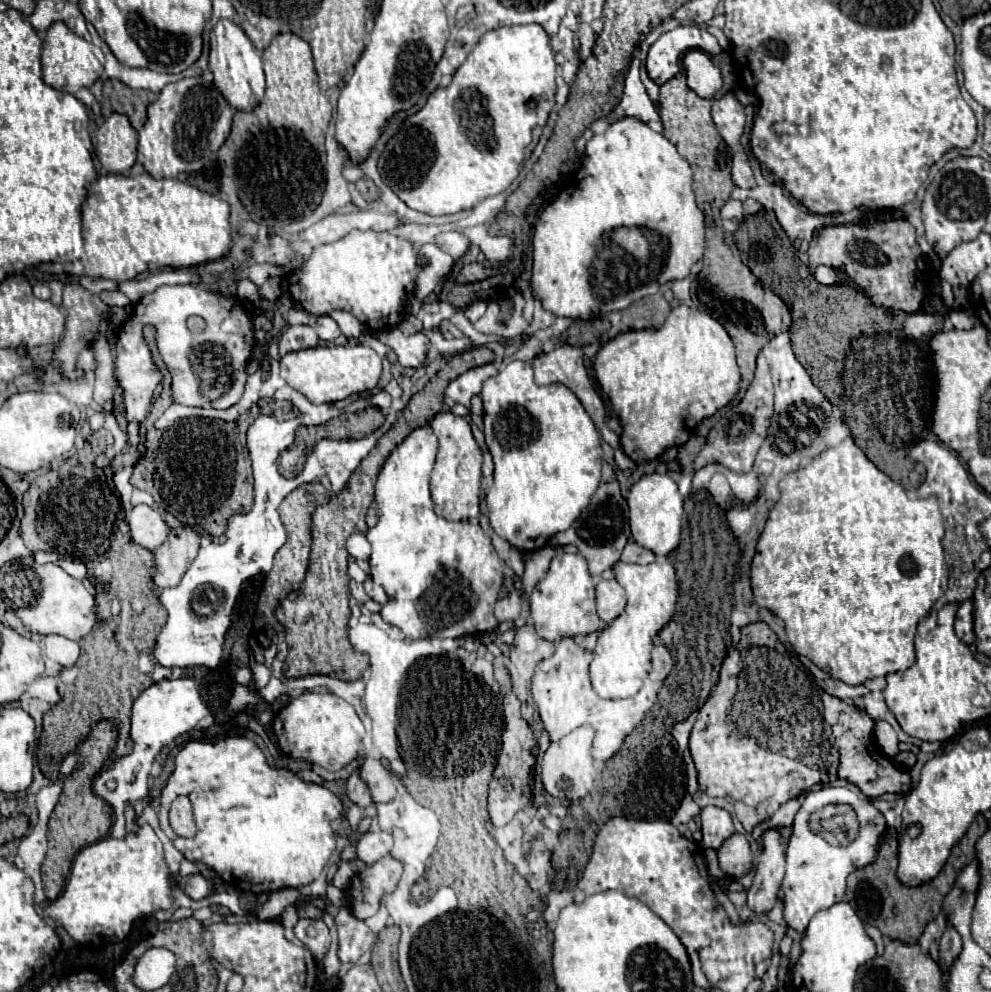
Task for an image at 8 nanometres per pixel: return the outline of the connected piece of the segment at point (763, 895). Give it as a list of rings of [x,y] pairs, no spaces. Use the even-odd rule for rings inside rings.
[[[766,830],[762,836],[762,852],[758,856],[756,874],[748,888],[750,910],[762,914],[774,908],[784,876],[784,854],[786,850],[780,840],[780,832]]]

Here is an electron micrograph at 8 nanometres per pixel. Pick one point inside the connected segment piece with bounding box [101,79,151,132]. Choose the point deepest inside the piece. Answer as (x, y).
(118, 98)

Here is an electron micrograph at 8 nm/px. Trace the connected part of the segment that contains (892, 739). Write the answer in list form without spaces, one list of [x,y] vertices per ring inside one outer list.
[[[876,722],[874,734],[876,734],[876,742],[880,744],[882,752],[884,752],[888,758],[894,758],[894,756],[900,752],[900,750],[898,750],[896,732],[894,732],[894,728],[892,728],[888,722]]]

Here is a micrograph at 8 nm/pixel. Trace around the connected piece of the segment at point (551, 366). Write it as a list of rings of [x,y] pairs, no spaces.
[[[568,344],[558,346],[558,348],[554,348],[554,350],[548,352],[548,354],[540,354],[540,356],[536,356],[534,362],[532,362],[532,368],[534,368],[534,374],[536,374],[536,384],[552,384],[552,382],[560,382],[560,384],[568,386],[568,388],[578,396],[578,400],[582,402],[582,406],[586,408],[586,412],[588,412],[590,418],[594,420],[596,428],[598,428],[600,434],[604,436],[604,440],[610,442],[610,444],[614,444],[614,448],[620,448],[618,436],[612,434],[612,432],[608,430],[608,426],[606,426],[604,404],[602,404],[602,400],[600,400],[596,388],[592,386],[592,382],[590,382],[590,378],[588,378],[588,372],[586,372],[586,368],[584,368],[584,358],[582,358],[580,348],[576,348],[576,346],[568,346]]]

